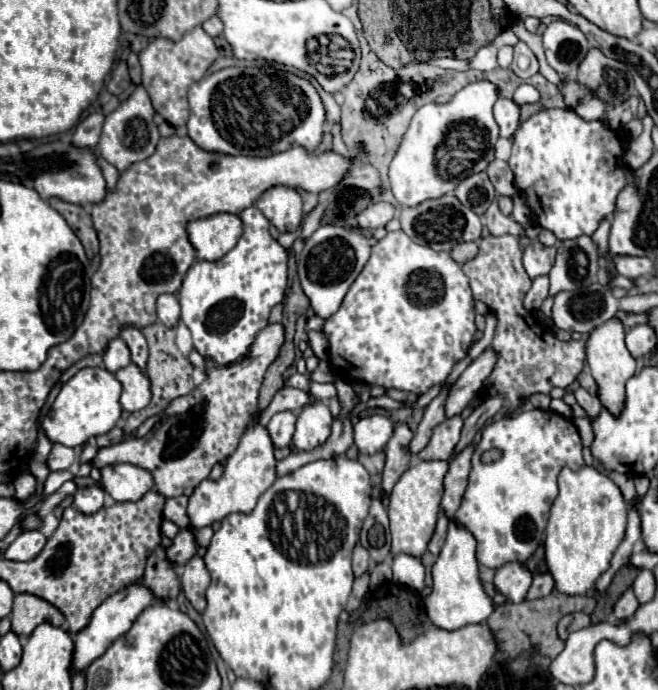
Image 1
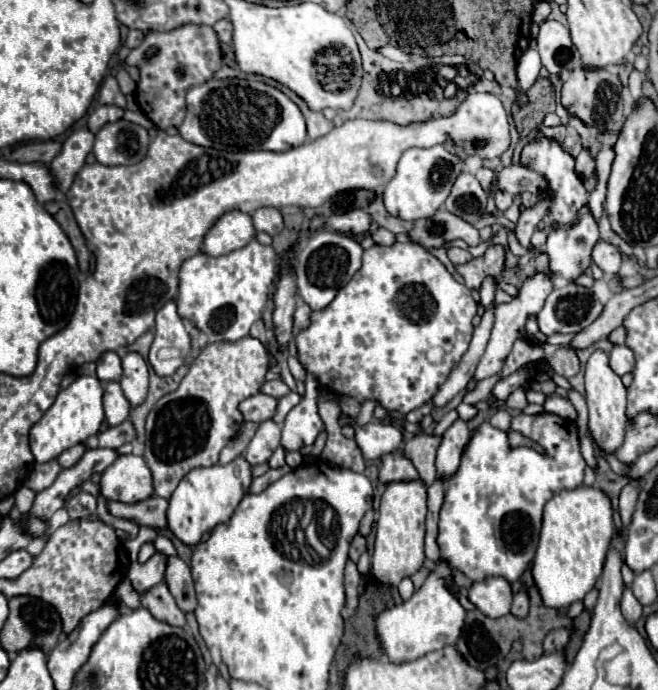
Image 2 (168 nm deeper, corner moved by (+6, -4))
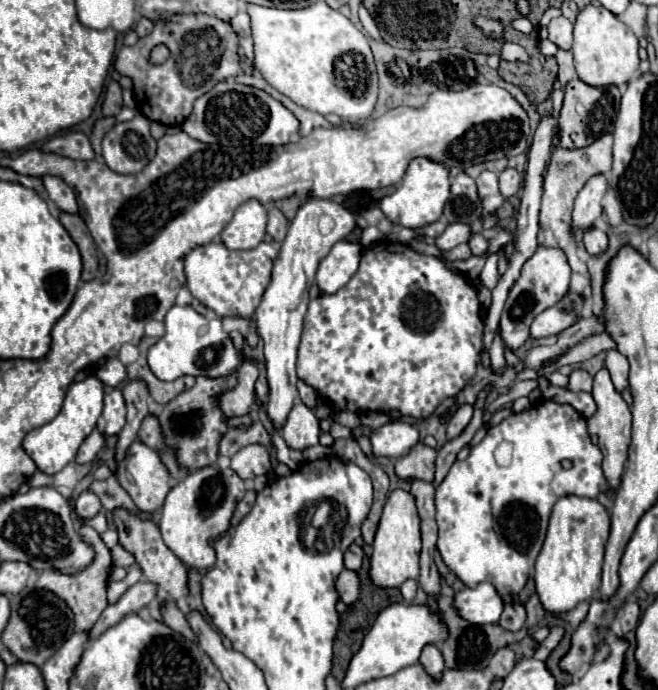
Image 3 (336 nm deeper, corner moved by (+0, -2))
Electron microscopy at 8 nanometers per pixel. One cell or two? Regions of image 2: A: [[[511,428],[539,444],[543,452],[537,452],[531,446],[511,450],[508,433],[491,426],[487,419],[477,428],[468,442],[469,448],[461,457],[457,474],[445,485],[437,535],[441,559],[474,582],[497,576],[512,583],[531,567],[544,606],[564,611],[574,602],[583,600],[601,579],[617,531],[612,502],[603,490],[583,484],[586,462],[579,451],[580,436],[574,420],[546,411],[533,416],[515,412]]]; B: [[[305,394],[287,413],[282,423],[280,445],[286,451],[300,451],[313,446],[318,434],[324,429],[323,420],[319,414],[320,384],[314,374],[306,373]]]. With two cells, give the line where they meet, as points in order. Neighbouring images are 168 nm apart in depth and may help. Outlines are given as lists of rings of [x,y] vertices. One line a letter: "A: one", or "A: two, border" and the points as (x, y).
A: two, border (582, 484), (559, 490), (543, 506), (539, 539), (531, 566)
B: one

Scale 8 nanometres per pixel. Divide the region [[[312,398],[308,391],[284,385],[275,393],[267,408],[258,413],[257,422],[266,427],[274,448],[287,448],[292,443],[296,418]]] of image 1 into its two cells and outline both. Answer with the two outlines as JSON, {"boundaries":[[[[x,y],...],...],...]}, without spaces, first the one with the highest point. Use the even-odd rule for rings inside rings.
{"boundaries":[[[[284,385],[281,390],[275,393],[267,408],[258,413],[257,422],[267,427],[269,420],[278,412],[289,411],[298,414],[301,408],[310,401],[312,401],[312,398],[309,396],[308,391]]],[[[289,411],[278,412],[269,420],[266,430],[274,448],[287,448],[292,443],[296,428],[297,414]]]]}

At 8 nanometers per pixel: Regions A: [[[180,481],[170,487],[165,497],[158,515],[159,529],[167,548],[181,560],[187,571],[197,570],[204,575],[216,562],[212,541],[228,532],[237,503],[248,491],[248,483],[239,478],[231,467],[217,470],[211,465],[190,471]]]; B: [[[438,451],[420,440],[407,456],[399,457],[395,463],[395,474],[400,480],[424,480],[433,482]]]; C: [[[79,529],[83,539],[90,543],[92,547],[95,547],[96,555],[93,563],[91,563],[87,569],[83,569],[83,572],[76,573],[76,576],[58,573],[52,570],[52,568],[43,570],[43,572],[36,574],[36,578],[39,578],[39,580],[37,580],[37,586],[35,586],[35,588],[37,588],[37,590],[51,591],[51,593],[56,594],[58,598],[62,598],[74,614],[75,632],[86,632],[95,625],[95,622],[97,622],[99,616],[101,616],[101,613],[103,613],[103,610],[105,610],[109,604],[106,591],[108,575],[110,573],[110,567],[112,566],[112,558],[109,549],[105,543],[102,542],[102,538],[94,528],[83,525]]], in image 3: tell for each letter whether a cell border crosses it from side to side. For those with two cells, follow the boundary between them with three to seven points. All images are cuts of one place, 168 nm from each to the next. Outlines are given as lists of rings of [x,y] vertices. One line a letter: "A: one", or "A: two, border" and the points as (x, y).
A: one
B: one
C: one

